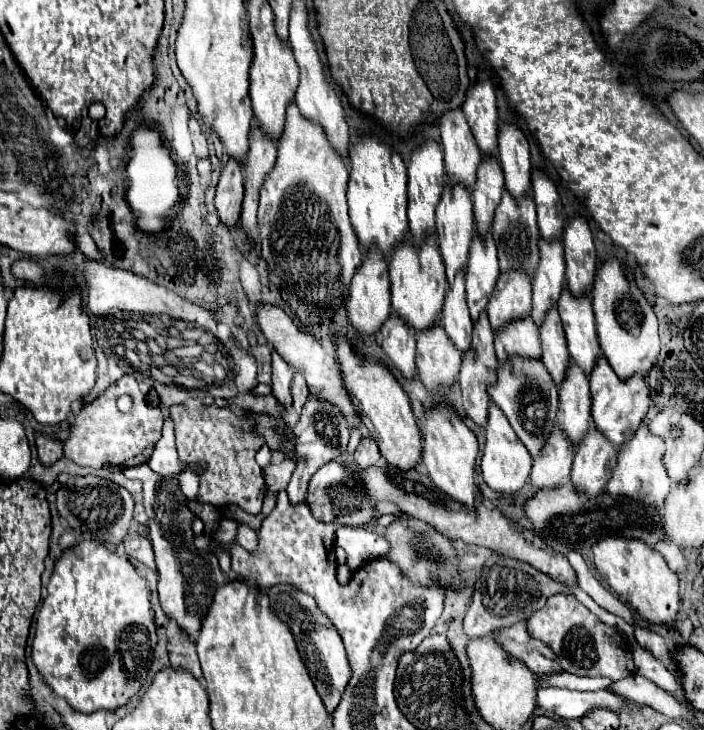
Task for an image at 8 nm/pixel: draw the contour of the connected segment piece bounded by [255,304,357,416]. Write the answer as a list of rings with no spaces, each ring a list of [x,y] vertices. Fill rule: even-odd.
[[[261,304],[261,306],[255,308],[255,316],[257,316],[257,322],[259,322],[259,326],[261,326],[267,342],[273,344],[275,350],[277,350],[295,370],[303,372],[303,376],[305,376],[305,380],[307,380],[307,386],[309,386],[309,390],[313,390],[313,394],[317,394],[317,396],[323,398],[323,400],[333,402],[345,416],[357,416],[357,412],[355,412],[355,408],[353,408],[353,404],[351,404],[351,400],[349,400],[349,394],[347,394],[347,390],[343,388],[341,370],[339,370],[337,360],[335,360],[335,354],[327,352],[313,334],[301,330],[301,328],[299,328],[281,308],[277,308],[277,306]]]

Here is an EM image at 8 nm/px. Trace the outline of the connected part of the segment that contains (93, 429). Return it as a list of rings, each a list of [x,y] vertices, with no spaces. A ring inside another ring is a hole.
[[[125,374],[121,380],[111,384],[103,394],[99,394],[93,402],[83,404],[69,430],[69,438],[63,442],[65,456],[77,462],[79,466],[93,466],[93,468],[101,468],[105,464],[129,468],[147,462],[157,440],[161,438],[163,426],[161,408],[151,406],[145,400],[147,392],[149,390],[143,382],[137,382],[131,374]],[[121,394],[129,394],[133,400],[133,408],[127,414],[119,412],[115,406]]]

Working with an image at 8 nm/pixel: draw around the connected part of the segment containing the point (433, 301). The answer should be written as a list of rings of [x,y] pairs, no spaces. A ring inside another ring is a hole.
[[[409,236],[397,250],[391,254],[389,262],[389,278],[391,278],[391,306],[393,310],[413,328],[413,330],[425,330],[429,328],[441,314],[443,298],[447,290],[447,276],[445,276],[445,264],[439,254],[437,242],[425,242],[421,250],[413,250],[413,242],[409,242]]]

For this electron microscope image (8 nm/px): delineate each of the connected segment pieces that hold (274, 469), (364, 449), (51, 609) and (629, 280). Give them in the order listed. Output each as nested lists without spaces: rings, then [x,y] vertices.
[[[285,458],[277,464],[269,464],[263,470],[268,491],[276,494],[281,490],[285,490],[289,484],[289,478],[293,474],[293,468],[295,468],[295,462],[291,458]]]
[[[363,436],[357,450],[355,450],[355,464],[359,468],[369,468],[381,458],[381,452],[371,436]]]
[[[83,540],[55,560],[53,576],[47,584],[47,598],[37,614],[33,638],[33,662],[45,682],[79,712],[115,710],[131,696],[143,694],[151,682],[151,658],[157,646],[155,624],[149,604],[149,588],[129,558],[111,552],[99,540]]]
[[[607,258],[599,264],[591,296],[601,352],[609,360],[611,368],[619,374],[619,378],[629,378],[635,372],[649,372],[659,356],[657,316],[653,312],[653,306],[647,302],[645,294],[637,286],[635,278],[627,276],[621,260]]]

